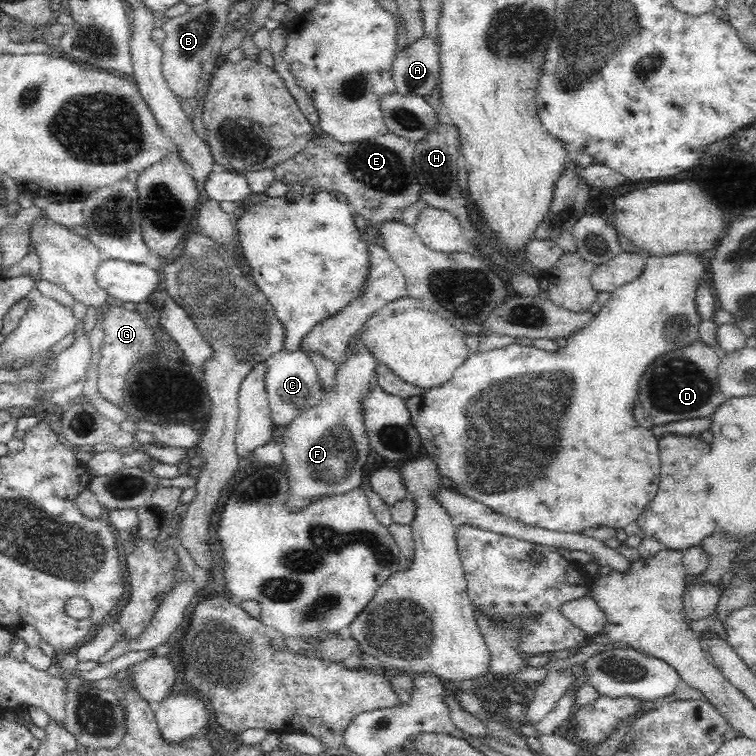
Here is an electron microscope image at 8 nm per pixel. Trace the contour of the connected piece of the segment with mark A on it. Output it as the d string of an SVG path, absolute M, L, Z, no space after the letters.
M439 33L423 35L405 46L398 45L390 70L396 92L424 96L439 86Z

